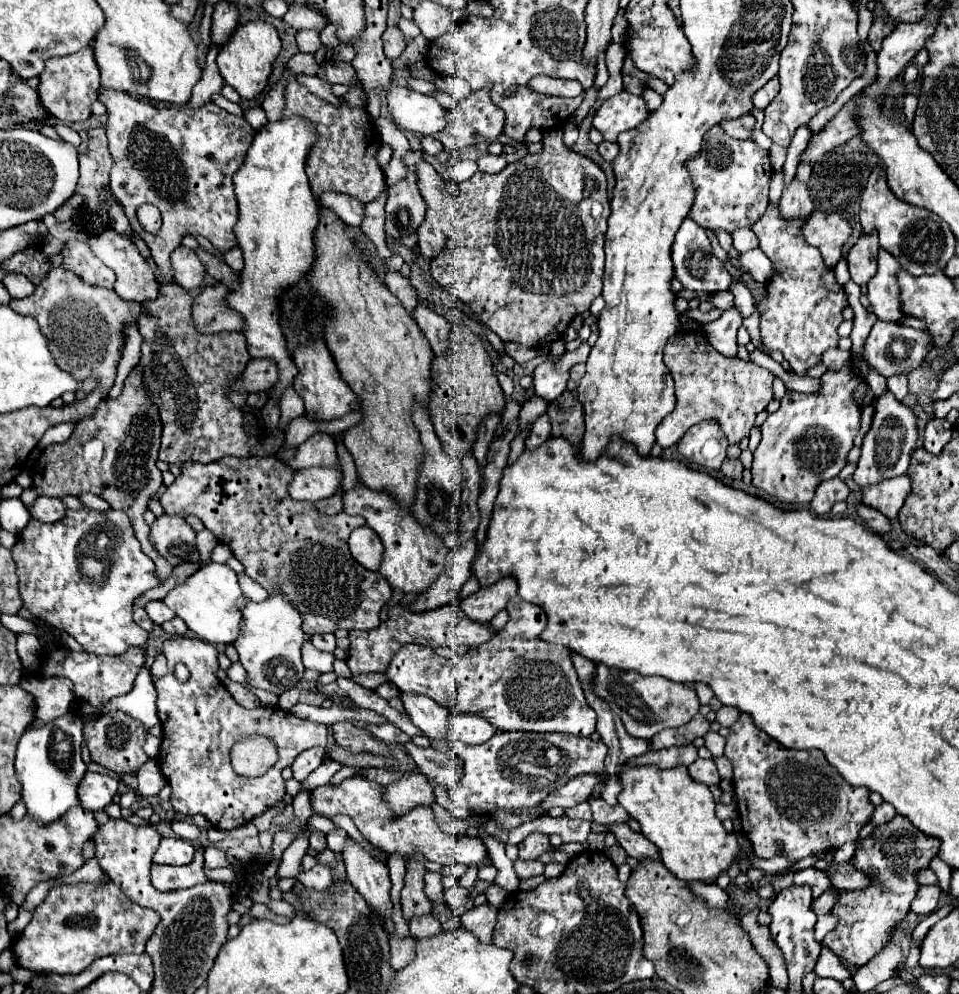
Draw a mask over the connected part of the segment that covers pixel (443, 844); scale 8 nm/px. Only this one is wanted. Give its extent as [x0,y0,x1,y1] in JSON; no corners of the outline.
[311,777,487,865]

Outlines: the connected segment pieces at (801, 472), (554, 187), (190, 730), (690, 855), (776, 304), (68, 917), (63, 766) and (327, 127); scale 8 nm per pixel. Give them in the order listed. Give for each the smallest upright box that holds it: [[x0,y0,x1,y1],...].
[[753,355,865,507],[429,131,609,347],[155,637,329,829],[619,765,739,883],[751,203,849,377],[13,881,159,975],[15,713,85,823],[281,79,385,203]]

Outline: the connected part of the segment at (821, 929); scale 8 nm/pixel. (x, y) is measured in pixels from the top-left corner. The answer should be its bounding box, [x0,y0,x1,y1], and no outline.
[814,913,838,943]

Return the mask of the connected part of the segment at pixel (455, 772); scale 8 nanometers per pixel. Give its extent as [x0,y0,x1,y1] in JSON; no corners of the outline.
[405,743,461,787]

